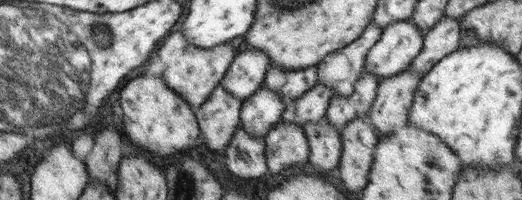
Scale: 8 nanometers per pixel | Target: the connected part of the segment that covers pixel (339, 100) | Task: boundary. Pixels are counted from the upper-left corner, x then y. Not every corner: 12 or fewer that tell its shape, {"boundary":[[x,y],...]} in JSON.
{"boundary":[[364,72],[352,95],[331,97],[325,119],[340,131],[366,116],[380,79]]}

